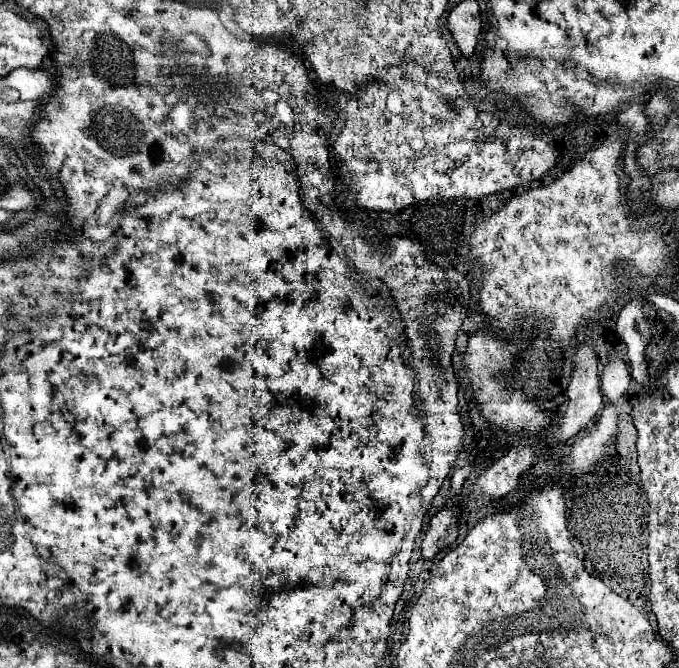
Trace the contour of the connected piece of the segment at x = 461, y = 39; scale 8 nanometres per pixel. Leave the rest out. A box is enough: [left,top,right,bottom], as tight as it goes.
[447,2,481,56]

